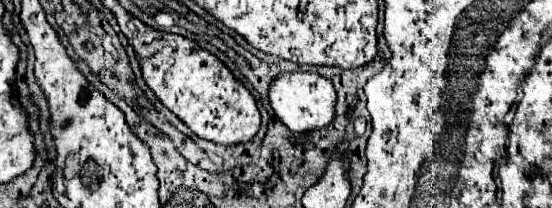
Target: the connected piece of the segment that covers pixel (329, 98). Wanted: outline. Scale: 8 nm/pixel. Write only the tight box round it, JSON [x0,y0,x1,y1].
[268,72,336,134]

